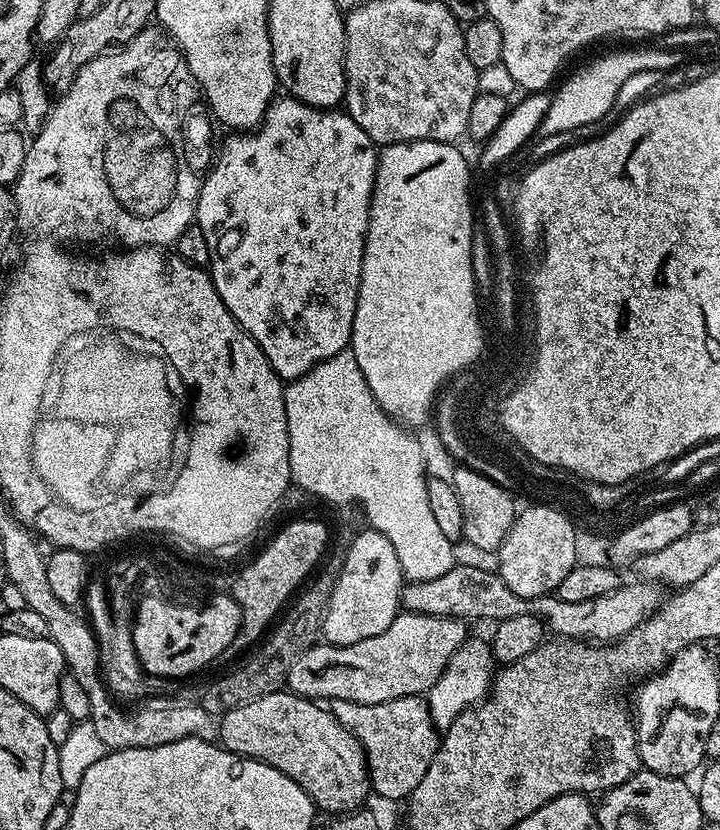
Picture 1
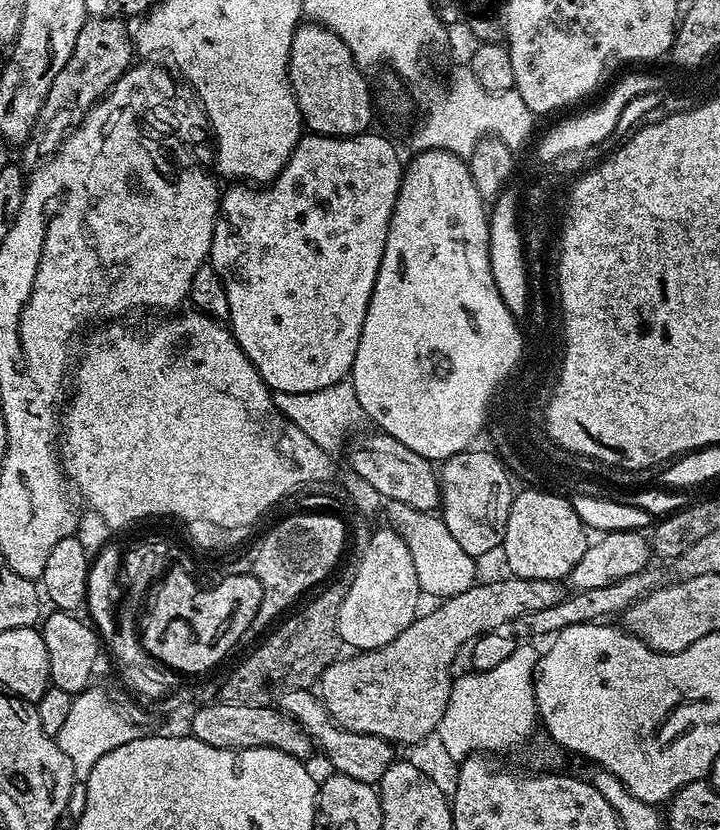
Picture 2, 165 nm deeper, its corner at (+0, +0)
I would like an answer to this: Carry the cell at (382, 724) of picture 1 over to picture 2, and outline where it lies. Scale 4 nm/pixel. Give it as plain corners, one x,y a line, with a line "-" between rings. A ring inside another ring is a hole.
306,688
290,690
280,696
278,708
308,735
309,741
315,747
317,744
324,751
325,758
332,763
331,771
333,773
358,778
358,782
376,786
379,785
384,771
394,763
393,745
377,736
358,734
338,726
315,691

